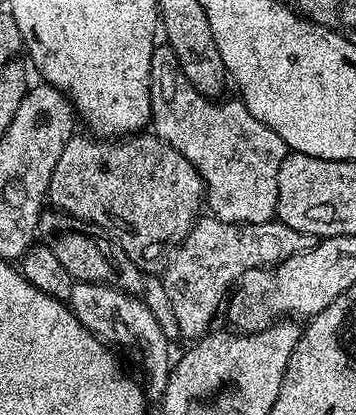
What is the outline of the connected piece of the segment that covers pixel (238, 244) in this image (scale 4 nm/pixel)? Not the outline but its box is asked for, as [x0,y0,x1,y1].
[161,216,321,340]

